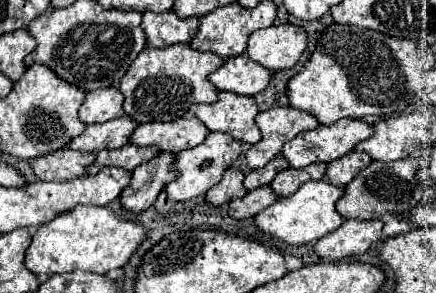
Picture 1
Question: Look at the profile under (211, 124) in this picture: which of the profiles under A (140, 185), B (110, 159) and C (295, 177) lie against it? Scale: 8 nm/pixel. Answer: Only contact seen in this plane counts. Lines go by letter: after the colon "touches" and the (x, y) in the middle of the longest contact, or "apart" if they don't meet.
A: apart
B: apart
C: apart

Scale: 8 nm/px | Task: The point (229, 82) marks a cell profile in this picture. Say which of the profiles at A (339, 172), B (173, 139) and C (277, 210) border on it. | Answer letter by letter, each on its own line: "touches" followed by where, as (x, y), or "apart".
A: apart
B: apart
C: apart

